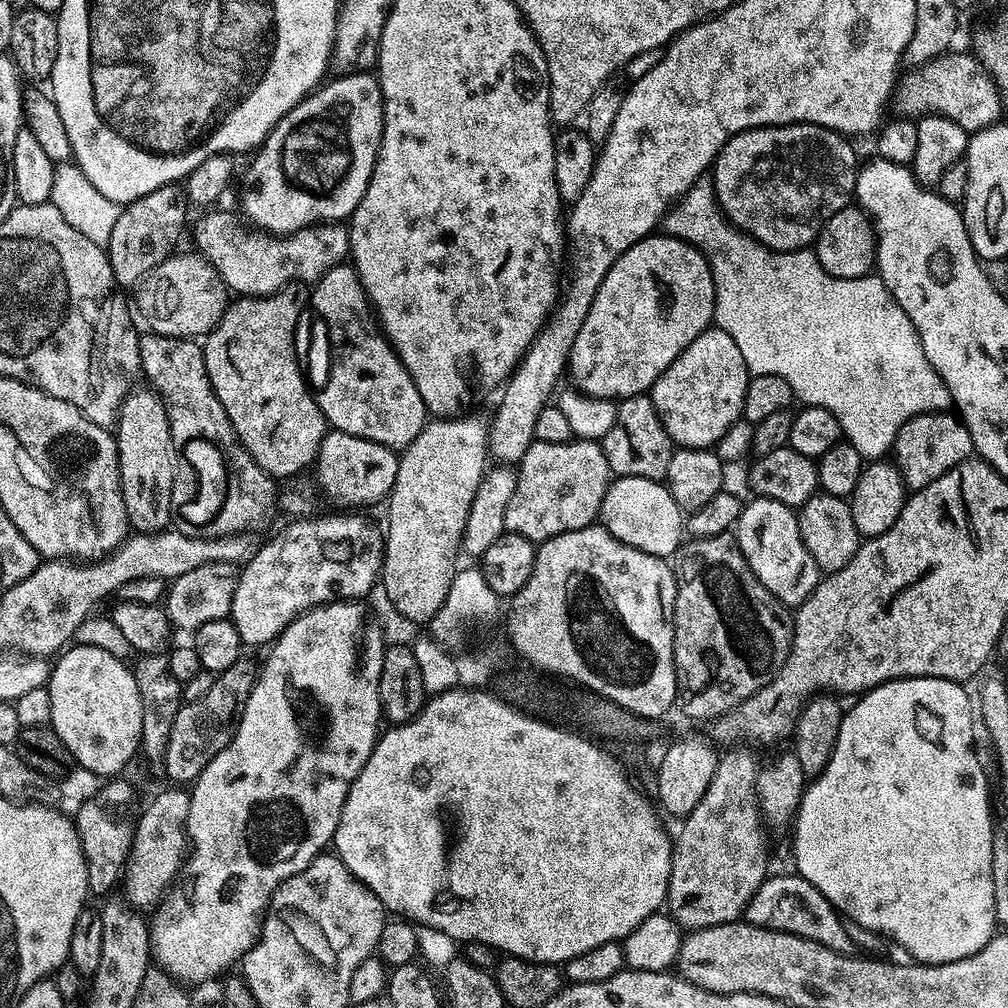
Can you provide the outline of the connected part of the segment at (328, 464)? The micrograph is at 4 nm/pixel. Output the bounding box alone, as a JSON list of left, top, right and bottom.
[314,430,400,504]

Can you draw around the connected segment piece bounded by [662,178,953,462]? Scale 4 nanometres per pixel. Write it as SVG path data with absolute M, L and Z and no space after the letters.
M701 178L683 199L677 201L669 209L667 216L662 221L662 228L667 235L676 236L679 240L686 241L687 244L693 244L707 258L708 265L712 268L714 294L716 295L715 327L726 330L726 334L730 334L730 338L734 338L734 343L738 346L738 351L741 352L749 373L752 376L778 374L778 378L786 378L786 382L790 382L792 395L801 405L830 410L830 414L834 414L834 418L838 418L838 426L843 439L850 446L854 446L854 450L858 450L858 454L863 456L865 461L875 462L887 457L893 451L898 430L902 430L902 426L910 418L923 412L943 412L953 407L950 390L946 390L942 378L936 373L934 366L930 366L930 362L922 350L920 335L914 330L906 310L902 310L902 306L898 306L898 302L894 302L890 290L880 280L879 275L869 274L858 278L835 280L833 276L826 274L826 270L822 270L815 251L811 247L796 248L792 252L773 252L772 249L760 244L752 236L745 236L739 228L733 228L725 220L719 204L716 203L716 187L708 178Z

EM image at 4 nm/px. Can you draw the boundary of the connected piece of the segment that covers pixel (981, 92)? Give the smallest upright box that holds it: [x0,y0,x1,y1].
[894,52,1001,134]

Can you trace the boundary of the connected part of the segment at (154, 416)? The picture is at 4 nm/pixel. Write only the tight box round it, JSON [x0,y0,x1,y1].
[114,387,176,534]

